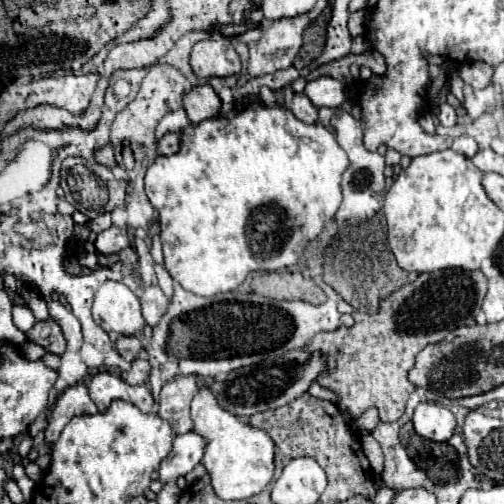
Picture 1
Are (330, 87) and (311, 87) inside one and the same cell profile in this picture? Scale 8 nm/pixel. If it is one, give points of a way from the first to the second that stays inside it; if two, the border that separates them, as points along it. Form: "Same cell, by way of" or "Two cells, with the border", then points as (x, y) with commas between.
Same cell, by way of (321, 87)

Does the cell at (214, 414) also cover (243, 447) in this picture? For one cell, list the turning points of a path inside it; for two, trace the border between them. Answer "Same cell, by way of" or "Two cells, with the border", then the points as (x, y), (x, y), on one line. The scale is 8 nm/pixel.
Same cell, by way of (219, 434)

